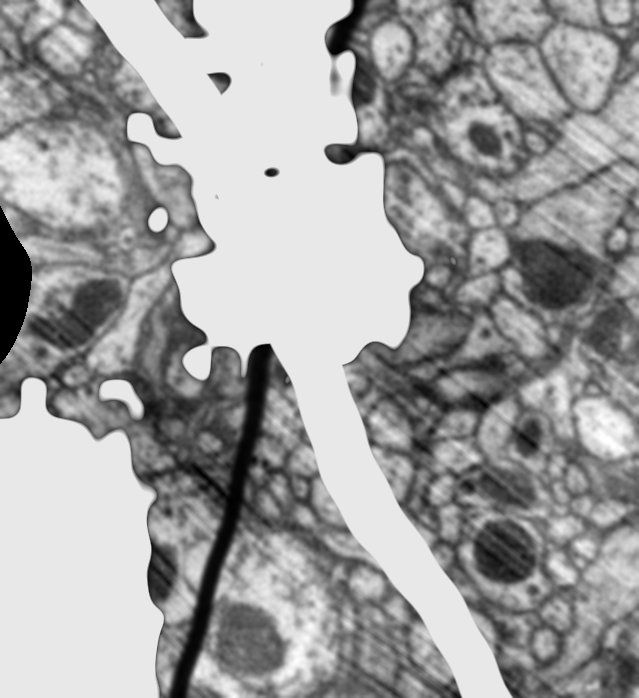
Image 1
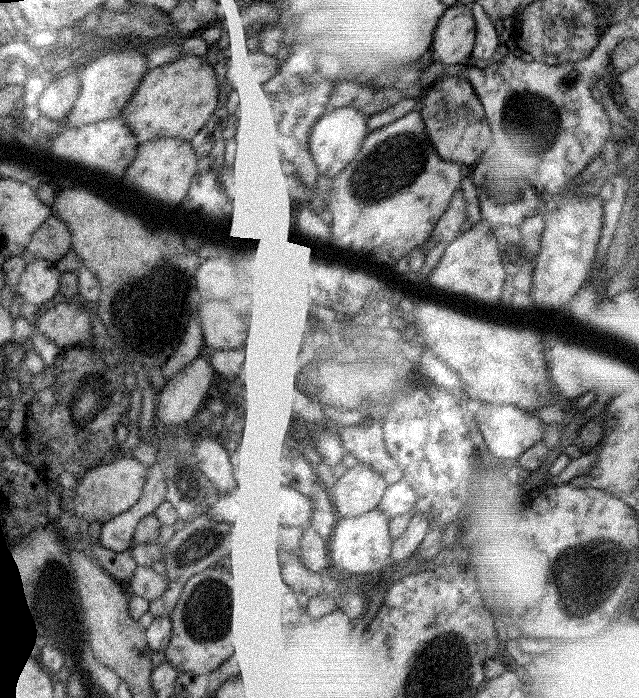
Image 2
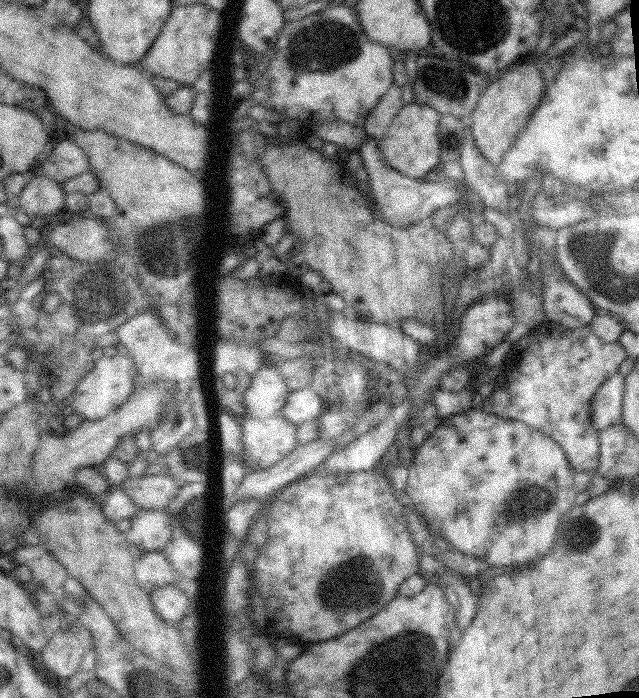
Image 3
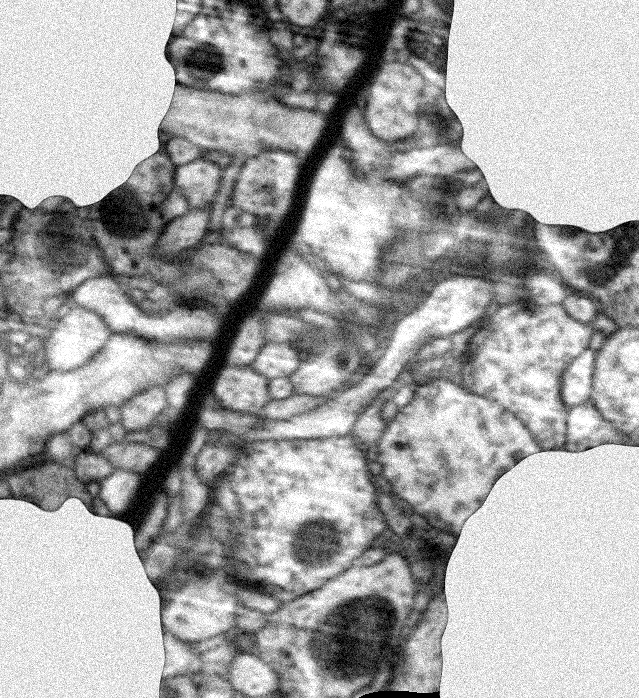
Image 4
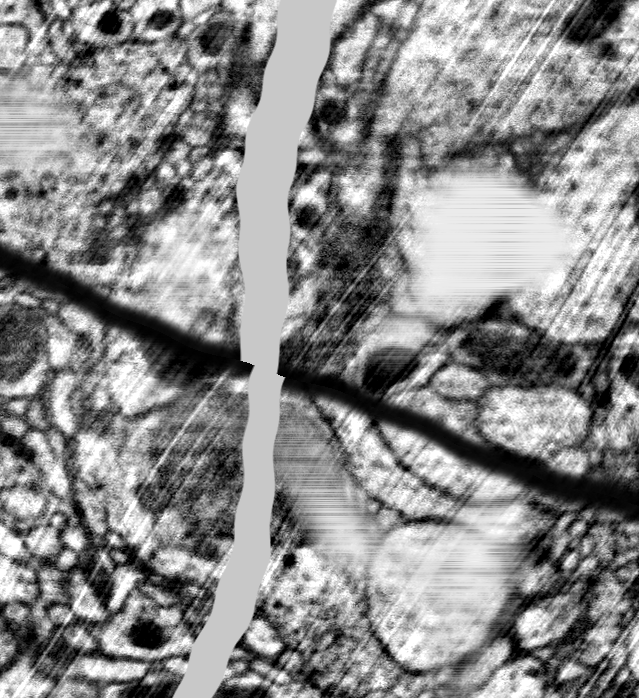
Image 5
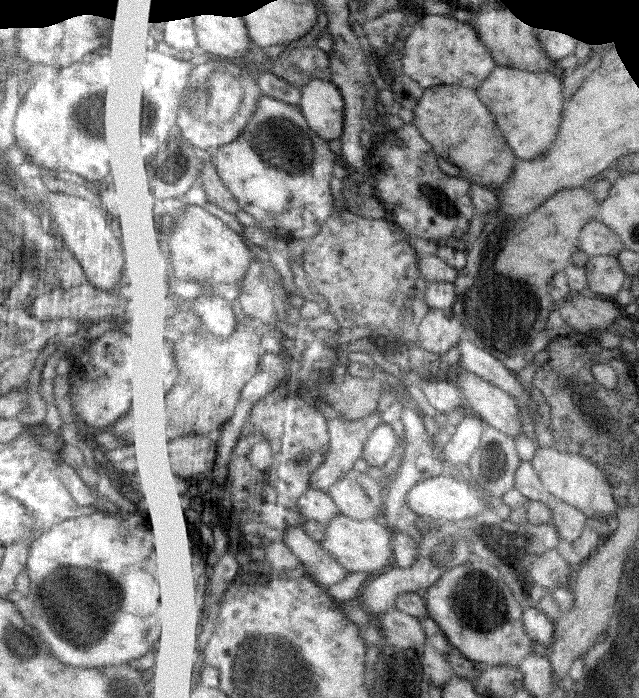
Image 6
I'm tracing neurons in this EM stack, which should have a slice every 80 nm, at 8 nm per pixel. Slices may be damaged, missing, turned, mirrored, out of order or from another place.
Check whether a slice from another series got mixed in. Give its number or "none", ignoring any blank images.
5

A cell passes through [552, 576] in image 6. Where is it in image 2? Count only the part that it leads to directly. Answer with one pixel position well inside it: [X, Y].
[150, 586]

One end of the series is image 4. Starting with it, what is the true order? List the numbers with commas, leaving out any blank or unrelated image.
4, 3, 1, 2, 6

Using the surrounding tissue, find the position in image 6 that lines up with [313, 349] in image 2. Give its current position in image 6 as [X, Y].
[394, 359]

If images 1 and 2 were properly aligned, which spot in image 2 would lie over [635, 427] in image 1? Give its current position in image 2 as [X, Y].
[81, 482]

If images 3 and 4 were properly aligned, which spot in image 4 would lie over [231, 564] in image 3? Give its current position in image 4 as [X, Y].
[202, 519]

